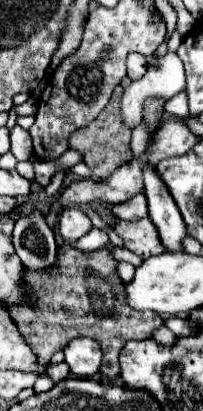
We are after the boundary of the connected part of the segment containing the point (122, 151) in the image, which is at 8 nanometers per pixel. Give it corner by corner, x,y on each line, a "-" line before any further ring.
118,85
112,93
110,103
106,109
86,127
78,129
74,135
70,135
70,149
76,149
82,155
82,161
92,169
94,177
100,181
106,181
114,169
130,163
132,151
130,151
130,129
126,129
120,121
120,97
122,97
122,87

